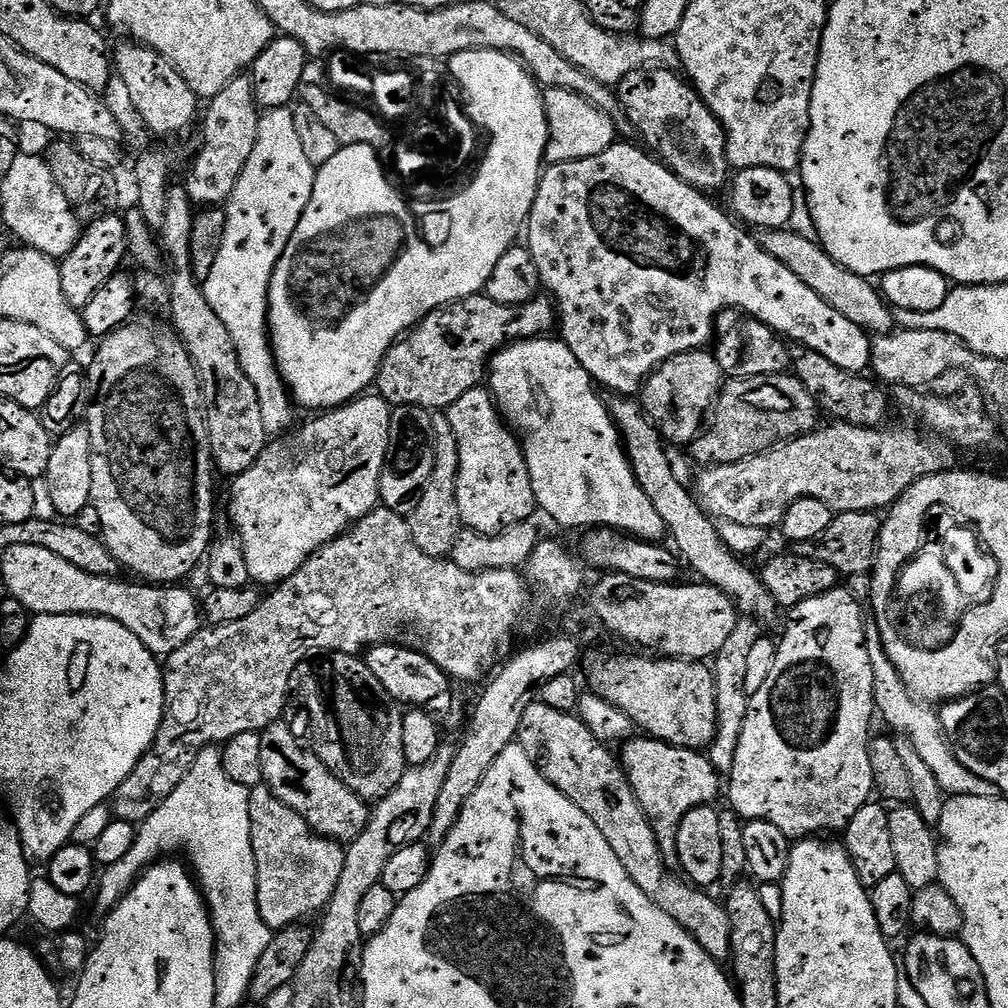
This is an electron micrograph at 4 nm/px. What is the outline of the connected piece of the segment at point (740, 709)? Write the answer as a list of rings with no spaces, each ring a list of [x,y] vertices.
[[[740,618],[737,628],[731,631],[730,638],[723,643],[714,657],[714,675],[716,678],[716,701],[718,718],[716,719],[716,736],[706,749],[709,762],[721,774],[731,773],[734,766],[734,754],[738,750],[738,738],[742,738],[742,726],[748,713],[746,692],[746,670],[749,668],[750,652],[754,644],[762,637],[761,625],[752,618]]]

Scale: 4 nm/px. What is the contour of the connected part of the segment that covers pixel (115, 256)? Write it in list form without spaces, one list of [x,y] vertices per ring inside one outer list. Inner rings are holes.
[[[104,214],[96,218],[96,221],[89,228],[87,225],[81,231],[74,250],[70,250],[70,254],[66,254],[63,260],[59,261],[60,277],[62,278],[62,294],[66,294],[66,302],[70,302],[70,306],[81,310],[86,306],[86,302],[90,302],[90,298],[94,298],[94,294],[98,294],[98,290],[102,290],[102,286],[106,286],[106,282],[110,282],[112,276],[117,275],[121,271],[120,263],[126,260],[128,256],[124,217],[120,214],[117,214],[117,216],[108,215],[112,214]]]

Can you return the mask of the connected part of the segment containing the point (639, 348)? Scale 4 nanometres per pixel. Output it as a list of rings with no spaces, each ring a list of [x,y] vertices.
[[[632,142],[611,144],[607,150],[594,158],[575,160],[569,164],[548,164],[540,177],[534,206],[530,210],[526,225],[526,247],[534,258],[534,266],[538,266],[541,285],[554,301],[558,313],[559,335],[564,345],[574,354],[574,358],[582,362],[586,374],[590,374],[601,389],[609,388],[607,390],[609,393],[618,396],[635,397],[643,389],[645,380],[659,364],[665,364],[670,357],[683,352],[707,349],[714,340],[716,320],[729,309],[739,310],[751,316],[753,320],[761,320],[767,328],[771,328],[781,337],[789,341],[796,340],[792,342],[822,354],[822,358],[834,362],[834,366],[842,366],[842,370],[861,374],[869,371],[872,362],[872,340],[869,333],[863,328],[854,326],[850,318],[838,314],[838,310],[834,310],[830,302],[822,302],[822,298],[818,298],[818,294],[814,294],[814,290],[810,290],[810,286],[806,286],[806,282],[802,282],[798,274],[786,270],[786,266],[782,266],[778,258],[770,258],[770,254],[761,250],[760,241],[755,235],[747,236],[743,232],[745,229],[727,211],[724,213],[718,205],[711,204],[708,201],[711,199],[700,189],[692,188],[685,180],[679,180],[663,162],[645,151],[643,147],[635,148],[628,143]]]

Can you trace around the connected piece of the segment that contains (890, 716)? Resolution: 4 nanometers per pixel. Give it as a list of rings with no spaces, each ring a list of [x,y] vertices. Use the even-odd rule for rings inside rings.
[[[865,615],[866,650],[870,654],[870,666],[874,666],[874,702],[879,719],[881,716],[893,728],[891,731],[897,737],[908,740],[910,746],[918,750],[922,762],[930,766],[934,778],[938,778],[938,786],[942,786],[942,790],[948,796],[977,796],[978,798],[997,796],[998,790],[990,782],[986,782],[986,778],[978,778],[978,774],[970,774],[970,770],[966,770],[966,766],[958,762],[958,758],[952,753],[952,748],[948,744],[948,739],[944,736],[939,711],[931,712],[928,709],[931,707],[925,701],[913,696],[911,690],[902,682],[898,670],[892,665],[882,646],[880,627],[881,624],[876,621],[875,616]]]

